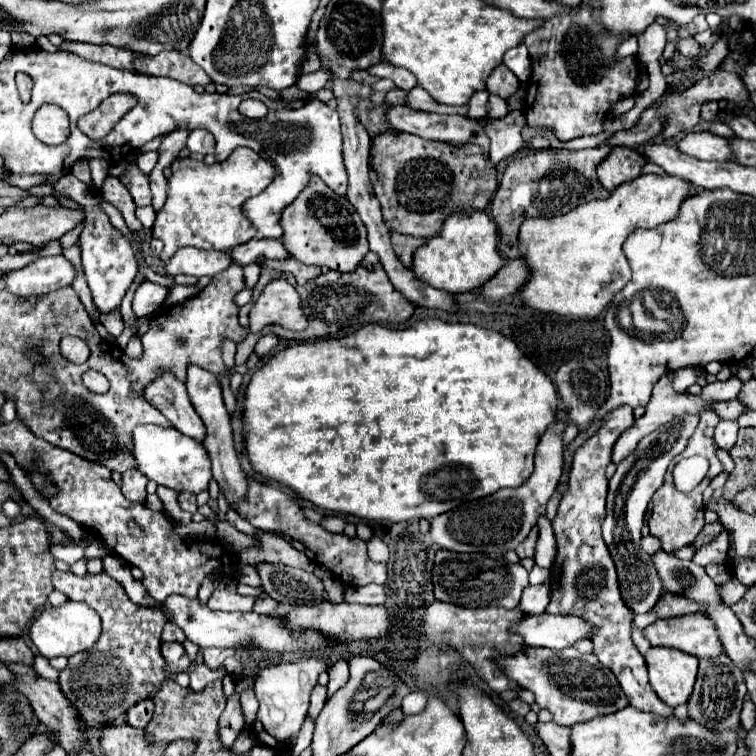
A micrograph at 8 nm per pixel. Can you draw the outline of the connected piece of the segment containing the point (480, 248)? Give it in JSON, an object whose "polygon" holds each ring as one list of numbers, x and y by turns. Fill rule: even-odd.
{"polygon":[[454,212,454,216,444,220,442,230,436,236,426,238,426,244,416,250,412,270,420,282,438,290,452,294,470,292,480,288,502,266,504,260,496,250,496,240,496,224,486,212]]}

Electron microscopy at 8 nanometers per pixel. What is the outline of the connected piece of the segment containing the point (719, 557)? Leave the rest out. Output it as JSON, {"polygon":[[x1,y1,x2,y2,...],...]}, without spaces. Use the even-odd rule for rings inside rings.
{"polygon":[[720,532,710,544,702,546,696,556,694,556,694,562,700,564,700,566,708,566,712,562,718,562,718,564,724,564,728,558,728,532]]}

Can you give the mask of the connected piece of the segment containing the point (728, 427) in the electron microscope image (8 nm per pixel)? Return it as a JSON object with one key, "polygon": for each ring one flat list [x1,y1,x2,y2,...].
{"polygon":[[720,420,720,424,716,426,716,434,714,434,716,444,724,450,730,450,736,442,736,436,738,436,738,422,736,420]]}

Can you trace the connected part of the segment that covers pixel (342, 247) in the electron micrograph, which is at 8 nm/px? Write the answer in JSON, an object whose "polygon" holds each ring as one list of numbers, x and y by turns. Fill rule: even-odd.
{"polygon":[[312,176,308,188,300,192,300,196,284,208,280,216,280,224,284,228,282,244,288,248,288,254,304,264,328,266,338,272,352,272,368,252,366,226,360,220,360,214,344,196,336,196,320,176]]}

